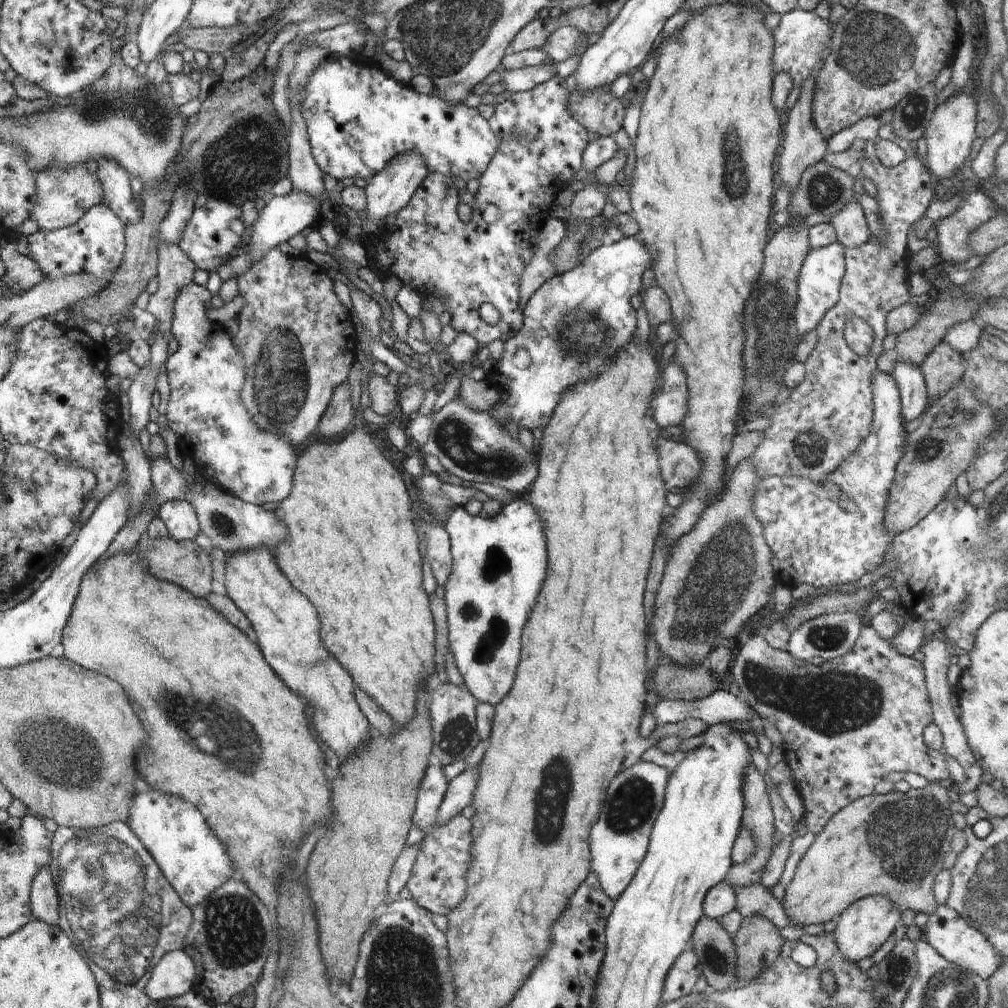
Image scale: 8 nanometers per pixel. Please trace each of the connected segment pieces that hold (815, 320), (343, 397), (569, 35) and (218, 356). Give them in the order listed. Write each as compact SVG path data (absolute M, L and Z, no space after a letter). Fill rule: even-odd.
M834 242L829 246L814 248L808 252L797 279L796 305L794 306L794 330L803 337L810 330L816 328L822 316L836 306L839 300L839 290L845 274L844 246Z
M343 383L333 393L332 403L325 416L322 416L319 434L328 439L340 436L350 426L354 417L355 410L352 407L349 384Z
M560 24L553 33L548 36L545 45L541 47L541 52L544 52L552 62L560 65L566 58L572 57L579 53L588 41L589 36L580 33L577 29Z
M192 282L178 292L174 302L172 335L178 341L178 350L168 356L165 365L170 384L170 402L165 417L171 428L182 428L184 440L199 454L202 463L202 476L216 486L224 488L228 494L239 500L259 505L282 503L292 494L293 480L296 476L296 450L284 435L275 435L261 429L247 406L243 403L242 392L247 380L247 364L242 352L234 346L234 340L220 324L206 318L206 301L211 295L205 287Z

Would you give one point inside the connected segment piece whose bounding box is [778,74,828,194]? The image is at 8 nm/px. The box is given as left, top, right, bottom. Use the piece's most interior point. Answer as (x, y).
(804, 146)

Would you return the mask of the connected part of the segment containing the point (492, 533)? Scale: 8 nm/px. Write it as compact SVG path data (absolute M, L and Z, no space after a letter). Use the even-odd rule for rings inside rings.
M515 496L512 502L508 506L502 506L502 509L494 518L488 518L487 520L480 518L480 516L473 516L465 512L462 507L457 507L450 517L447 517L448 522L444 529L447 531L451 541L451 554L453 559L452 573L449 577L448 583L445 588L445 604L447 613L448 624L448 639L449 649L454 655L454 662L462 675L464 685L472 692L472 696L476 698L478 702L486 702L491 706L496 707L496 704L510 692L512 689L516 670L521 655L521 637L528 622L528 616L530 616L530 610L532 606L536 604L536 598L538 598L538 592L542 588L542 582L546 578L546 556L548 556L548 550L546 550L546 540L542 540L542 520L536 513L534 506L528 502L528 498L525 496Z

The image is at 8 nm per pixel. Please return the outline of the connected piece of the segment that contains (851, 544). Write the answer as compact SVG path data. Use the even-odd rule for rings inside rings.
M875 370L874 378L872 378L872 393L874 402L874 411L872 418L872 426L870 426L870 433L859 445L859 448L837 469L830 475L827 474L827 478L822 483L816 483L811 479L802 477L778 477L770 476L765 477L757 485L757 494L755 495L753 516L759 519L763 524L763 532L765 542L772 552L772 569L775 575L775 582L781 583L786 587L796 587L798 584L806 583L814 587L824 587L830 589L836 585L843 585L847 583L854 583L857 579L860 579L865 573L875 572L876 568L879 568L884 562L886 550L891 544L894 535L888 533L883 528L883 515L886 507L886 500L888 499L889 489L894 481L895 469L898 462L901 460L901 450L904 449L903 443L906 440L906 433L904 433L905 427L910 427L904 421L902 415L902 408L900 404L900 394L894 382L894 378L890 374L885 374L879 370Z

